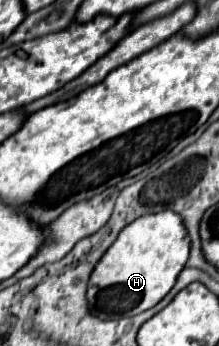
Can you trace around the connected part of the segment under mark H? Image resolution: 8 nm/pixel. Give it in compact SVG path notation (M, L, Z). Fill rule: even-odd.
M161 210L137 218L119 232L111 250L105 252L91 274L87 290L91 314L101 320L117 320L153 308L175 286L189 260L189 250L191 240L187 238L187 228L183 226L183 218L173 210Z

